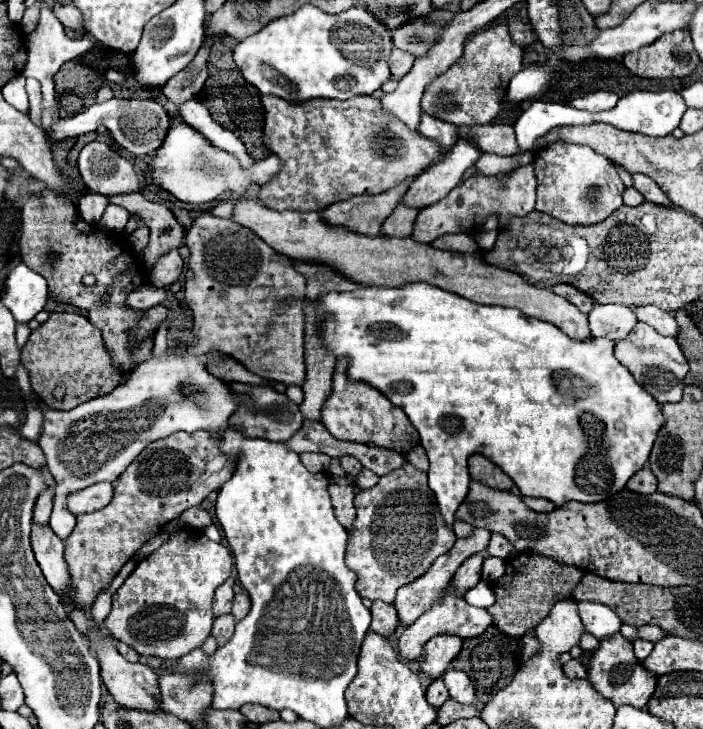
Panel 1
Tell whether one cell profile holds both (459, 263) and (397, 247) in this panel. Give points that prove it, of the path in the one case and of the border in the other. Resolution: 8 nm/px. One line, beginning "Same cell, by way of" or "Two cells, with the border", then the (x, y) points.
Same cell, by way of (427, 262)

